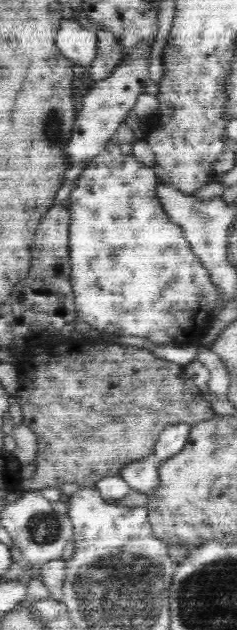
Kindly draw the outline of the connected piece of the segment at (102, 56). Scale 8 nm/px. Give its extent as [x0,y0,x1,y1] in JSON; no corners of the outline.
[87,29,122,85]

